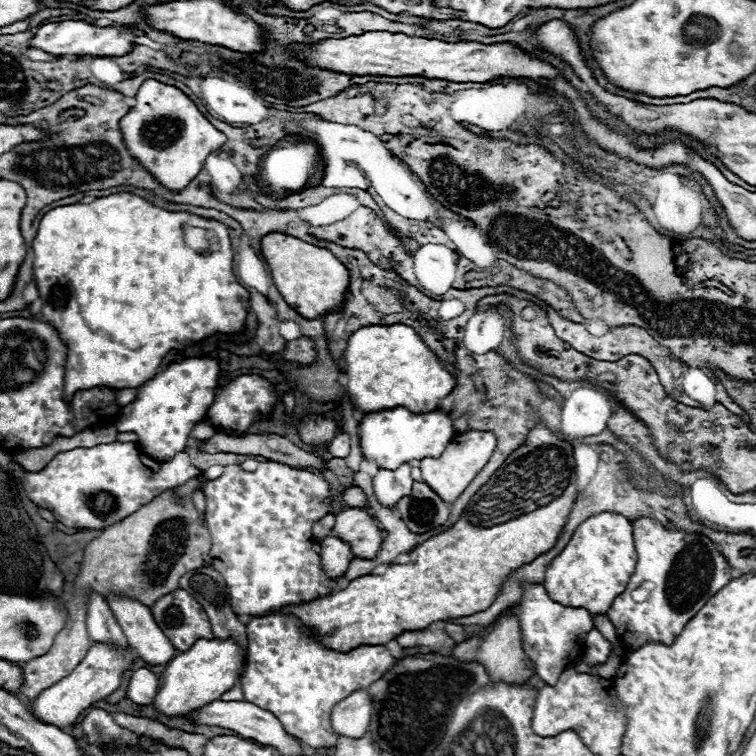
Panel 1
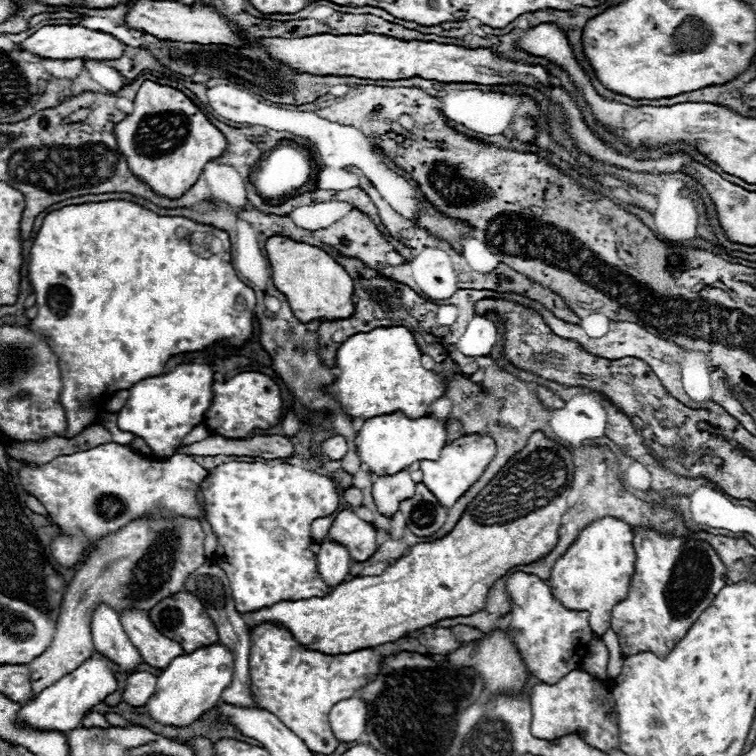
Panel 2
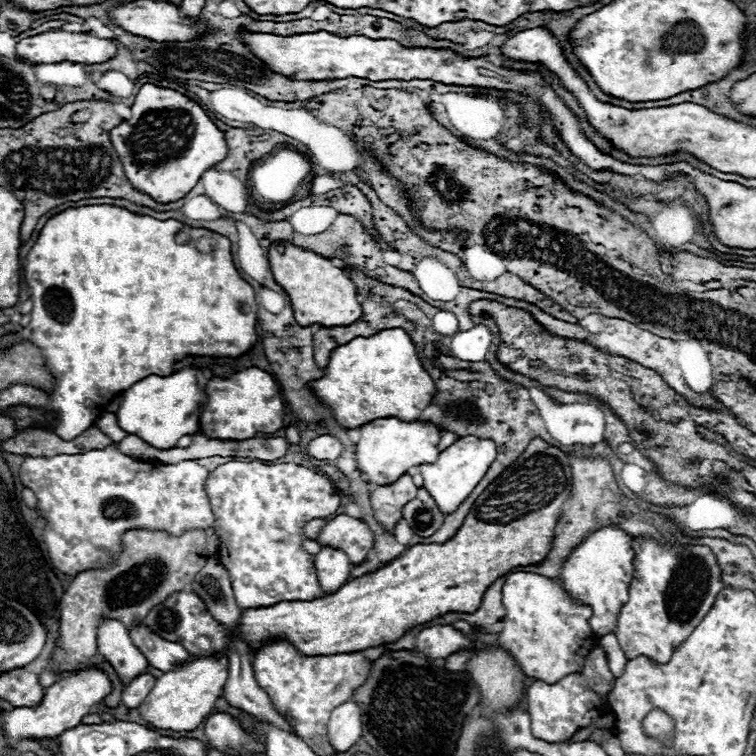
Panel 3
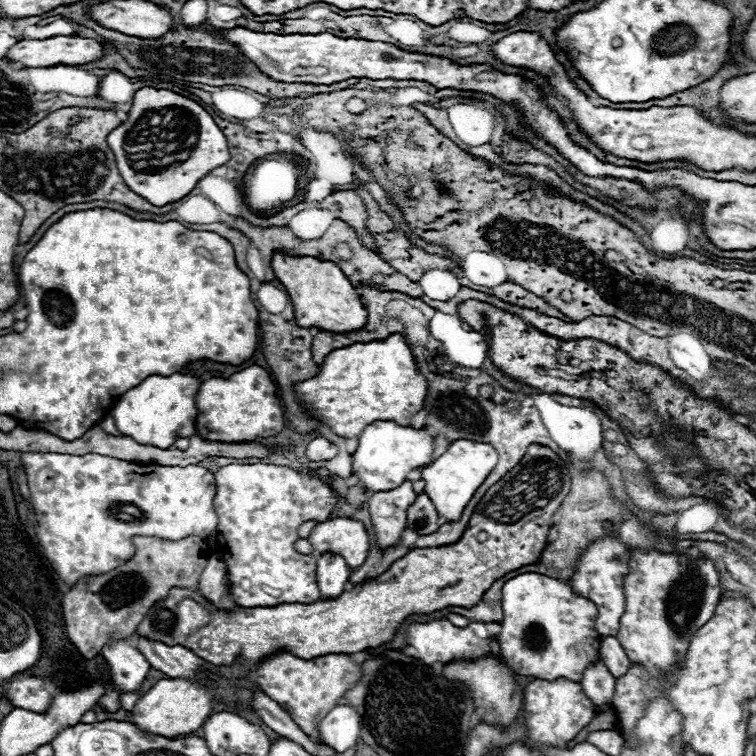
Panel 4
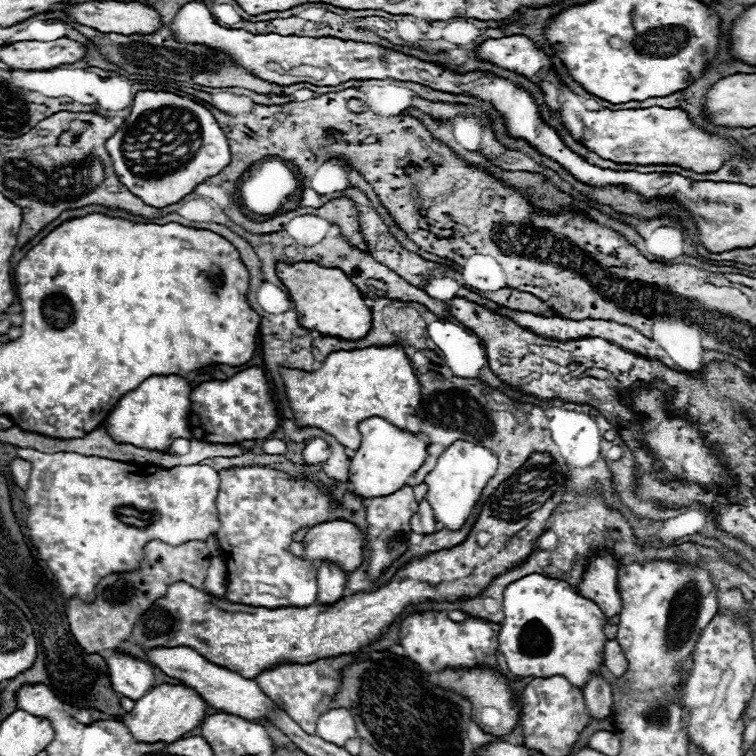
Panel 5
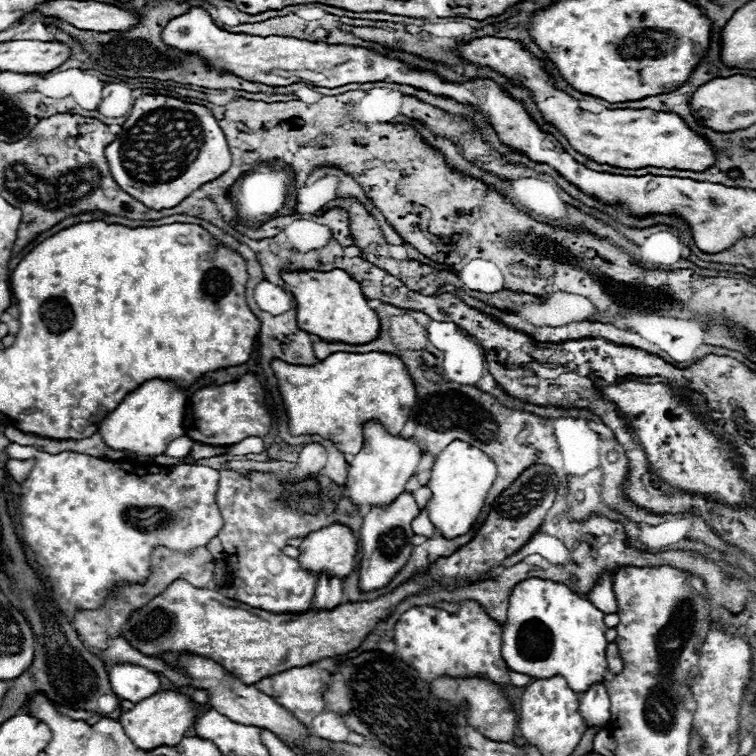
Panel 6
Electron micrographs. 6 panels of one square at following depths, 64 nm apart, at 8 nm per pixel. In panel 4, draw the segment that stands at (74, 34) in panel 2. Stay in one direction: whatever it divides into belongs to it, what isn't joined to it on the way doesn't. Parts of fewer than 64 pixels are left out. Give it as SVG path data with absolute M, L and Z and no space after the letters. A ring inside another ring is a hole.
M54 36L48 40L22 40L16 42L6 58L22 68L56 66L60 62L86 64L100 58L104 46L90 38L80 36Z

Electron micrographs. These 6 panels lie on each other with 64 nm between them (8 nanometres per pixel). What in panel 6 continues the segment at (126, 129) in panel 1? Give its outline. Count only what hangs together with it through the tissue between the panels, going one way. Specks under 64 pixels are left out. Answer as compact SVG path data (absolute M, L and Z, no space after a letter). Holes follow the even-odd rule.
M140 96L122 132L106 146L106 160L116 184L152 210L178 206L202 184L216 180L230 168L226 136L206 106L170 96Z

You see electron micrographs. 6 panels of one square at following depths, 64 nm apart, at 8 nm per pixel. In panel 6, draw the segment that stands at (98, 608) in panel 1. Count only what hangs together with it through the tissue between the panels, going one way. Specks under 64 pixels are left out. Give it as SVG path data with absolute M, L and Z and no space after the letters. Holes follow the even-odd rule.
M132 664L110 666L110 684L120 700L130 700L134 704L160 690L158 674Z

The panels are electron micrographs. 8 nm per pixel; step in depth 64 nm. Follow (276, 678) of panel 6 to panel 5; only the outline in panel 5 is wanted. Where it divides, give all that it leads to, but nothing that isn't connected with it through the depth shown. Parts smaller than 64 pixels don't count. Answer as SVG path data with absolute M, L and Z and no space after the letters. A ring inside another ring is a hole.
M316 660L312 664L284 664L272 670L262 672L256 678L256 684L262 688L264 694L268 694L284 712L290 714L290 718L300 724L300 728L308 734L316 732L316 718L324 714L328 704L332 702L332 694L336 694L340 686L340 670L332 670L328 660Z

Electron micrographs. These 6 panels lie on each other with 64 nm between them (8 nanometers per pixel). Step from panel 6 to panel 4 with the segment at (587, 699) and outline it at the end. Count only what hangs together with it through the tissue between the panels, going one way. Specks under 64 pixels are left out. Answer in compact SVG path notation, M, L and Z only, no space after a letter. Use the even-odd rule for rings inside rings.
M600 658L596 660L594 666L590 666L590 668L584 672L584 678L582 678L580 684L582 684L582 688L584 688L584 694L592 700L596 712L606 712L606 710L610 710L616 678L608 672L608 668L604 666L604 662L602 662Z

